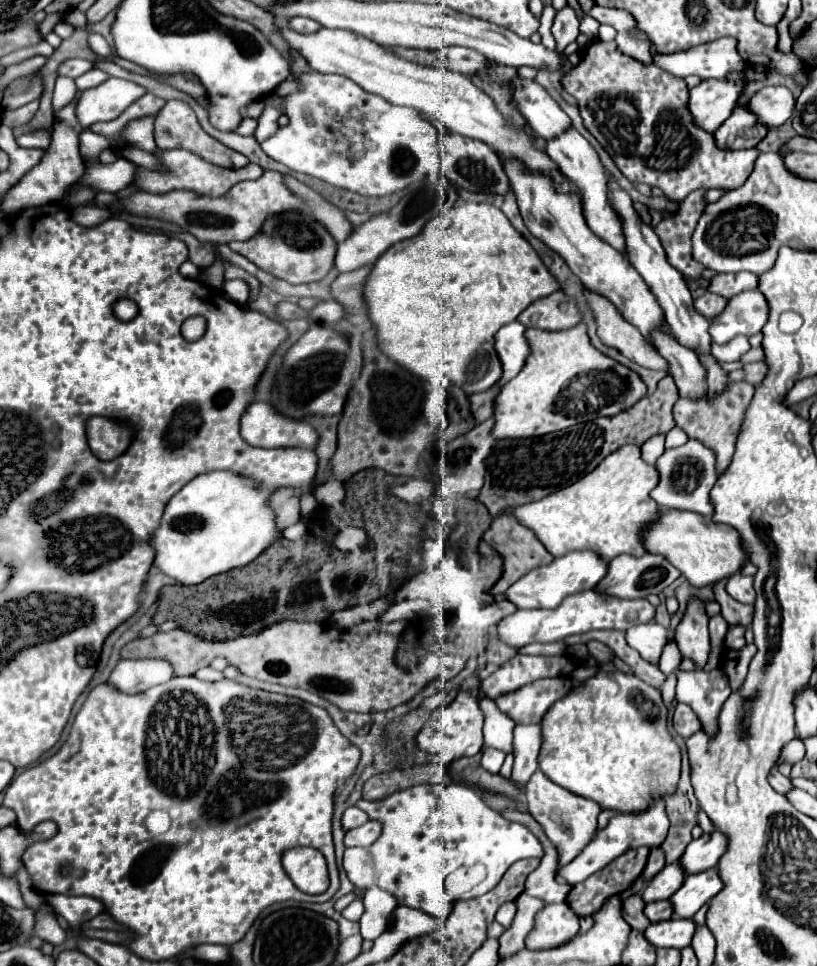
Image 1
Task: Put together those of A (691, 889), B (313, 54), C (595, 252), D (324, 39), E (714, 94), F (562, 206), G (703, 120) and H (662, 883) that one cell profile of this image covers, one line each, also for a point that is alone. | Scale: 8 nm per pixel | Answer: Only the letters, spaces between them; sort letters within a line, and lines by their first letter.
A
B D
C F
E G
H

